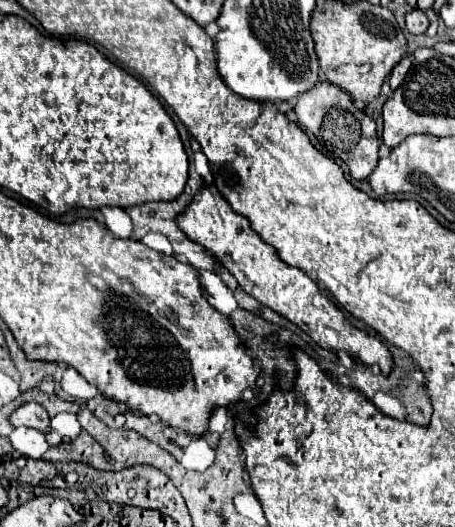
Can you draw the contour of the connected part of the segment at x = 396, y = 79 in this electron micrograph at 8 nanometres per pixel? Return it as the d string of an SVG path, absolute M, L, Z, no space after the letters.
M403 58L403 60L393 68L393 72L391 72L391 76L389 76L391 90L395 90L395 88L403 82L403 78L405 78L405 74L407 74L409 68L411 68L411 58Z

